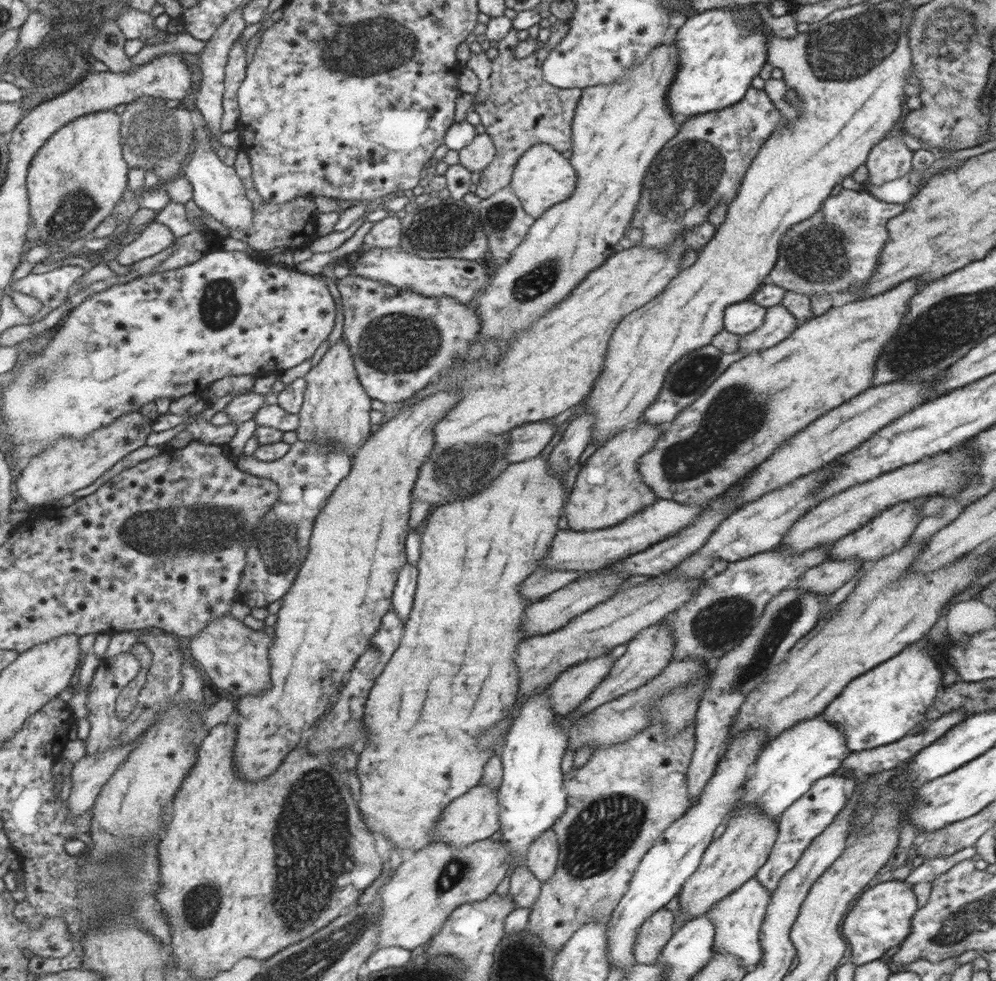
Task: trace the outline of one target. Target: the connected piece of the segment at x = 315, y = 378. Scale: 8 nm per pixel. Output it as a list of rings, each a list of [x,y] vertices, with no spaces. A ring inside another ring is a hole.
[[[344,336],[322,356],[305,375],[307,390],[300,414],[300,427],[295,430],[299,441],[315,441],[329,452],[353,454],[369,436],[369,397],[355,378],[353,357]]]

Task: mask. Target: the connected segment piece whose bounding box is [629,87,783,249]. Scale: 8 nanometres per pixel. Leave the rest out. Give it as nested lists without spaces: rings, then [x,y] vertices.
[[[751,87],[746,91],[745,98],[730,107],[718,111],[704,112],[681,123],[679,132],[665,144],[659,152],[659,160],[651,162],[646,172],[641,200],[634,212],[630,228],[636,228],[643,233],[642,240],[636,245],[641,249],[665,249],[675,241],[675,237],[683,237],[687,229],[695,228],[708,220],[709,212],[715,204],[729,205],[742,188],[747,168],[759,146],[773,134],[777,126],[783,122],[781,113],[774,107],[764,90]]]

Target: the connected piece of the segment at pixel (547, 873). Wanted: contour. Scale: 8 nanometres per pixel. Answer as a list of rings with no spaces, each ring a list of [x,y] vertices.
[[[552,828],[531,842],[524,865],[540,883],[544,883],[553,874],[557,864],[557,851],[556,836]]]

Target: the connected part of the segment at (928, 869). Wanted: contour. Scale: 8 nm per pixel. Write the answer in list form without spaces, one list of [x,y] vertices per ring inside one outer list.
[[[973,846],[954,852],[953,855],[924,860],[916,868],[911,870],[907,877],[904,878],[904,881],[911,886],[918,882],[930,883],[936,876],[949,870],[951,865],[957,864],[960,860],[974,859],[975,855],[976,850]]]

